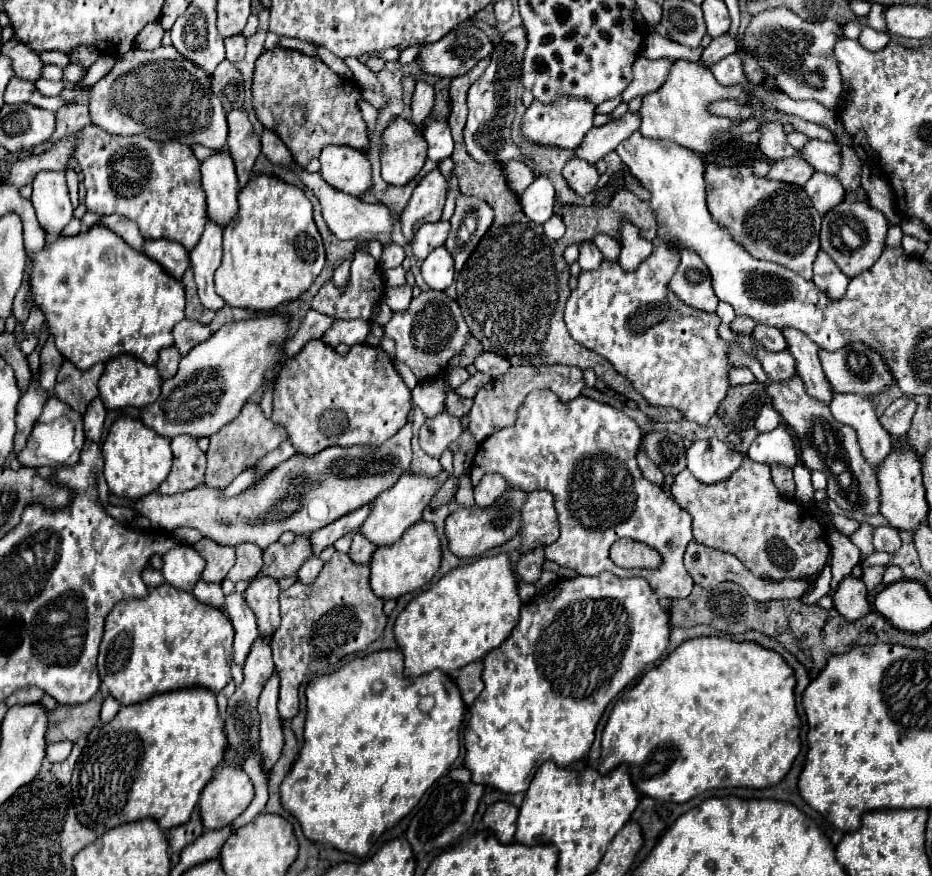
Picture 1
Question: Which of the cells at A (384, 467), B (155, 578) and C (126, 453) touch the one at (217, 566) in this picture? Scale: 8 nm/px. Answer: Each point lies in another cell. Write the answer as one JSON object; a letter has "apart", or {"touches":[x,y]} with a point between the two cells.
{"A":{"touches":[219,543]},"B":"apart","C":"apart"}

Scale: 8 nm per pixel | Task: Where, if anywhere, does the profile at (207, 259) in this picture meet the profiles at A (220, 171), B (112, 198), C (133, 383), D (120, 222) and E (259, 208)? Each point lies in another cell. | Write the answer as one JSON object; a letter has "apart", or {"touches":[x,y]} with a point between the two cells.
{"A":{"touches":[215,222]},"B":{"touches":[200,237]},"C":"apart","D":"apart","E":{"touches":[218,267]}}

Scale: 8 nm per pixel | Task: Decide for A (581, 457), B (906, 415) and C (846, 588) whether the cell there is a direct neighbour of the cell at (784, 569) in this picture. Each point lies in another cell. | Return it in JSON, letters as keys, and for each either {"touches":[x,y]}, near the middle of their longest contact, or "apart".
{"A":{"touches":[686,510]},"B":"apart","C":"apart"}

